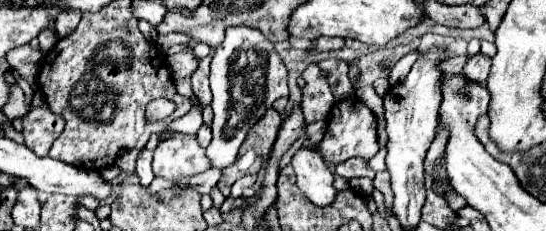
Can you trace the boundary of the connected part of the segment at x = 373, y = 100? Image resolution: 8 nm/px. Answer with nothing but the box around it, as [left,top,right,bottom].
[356,87,386,147]

